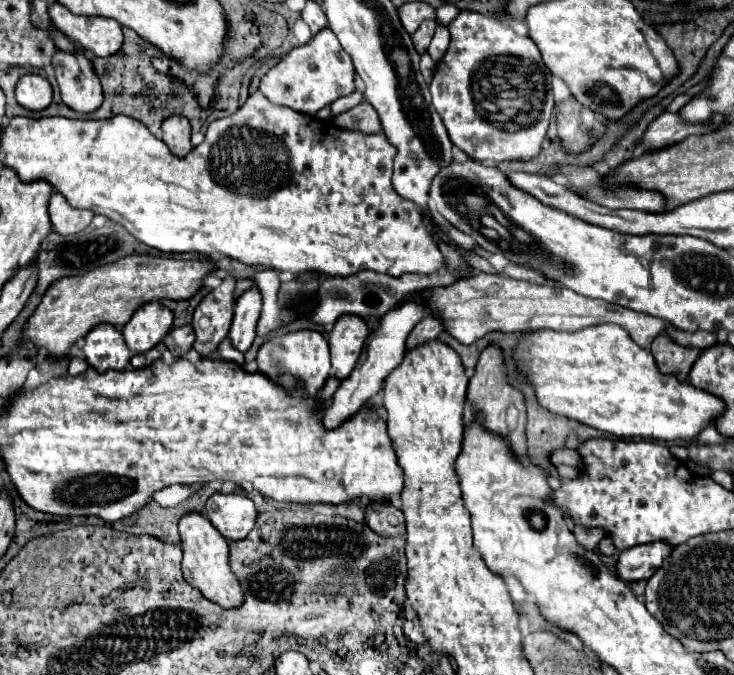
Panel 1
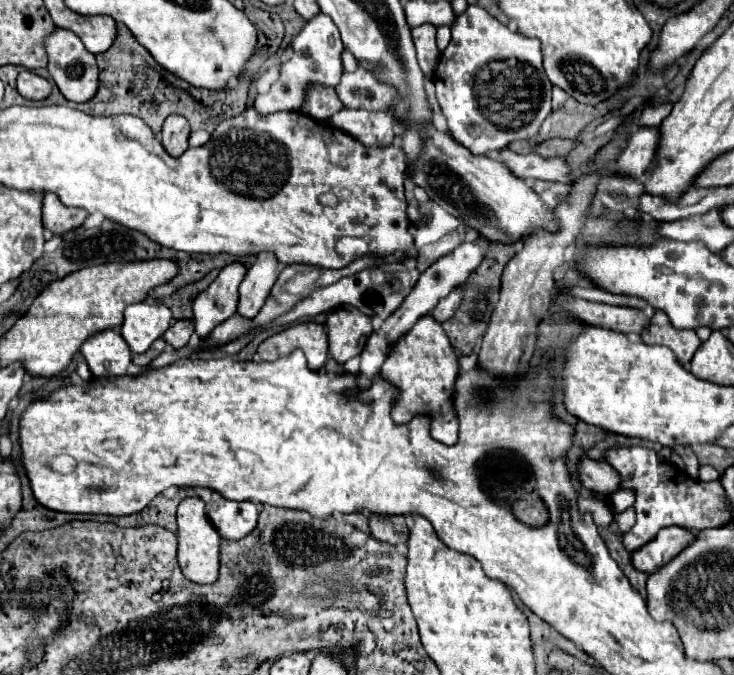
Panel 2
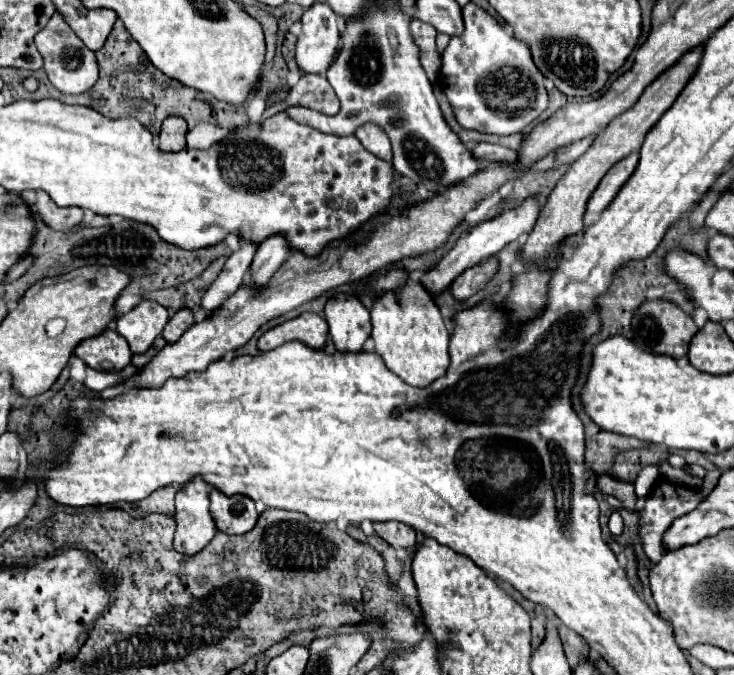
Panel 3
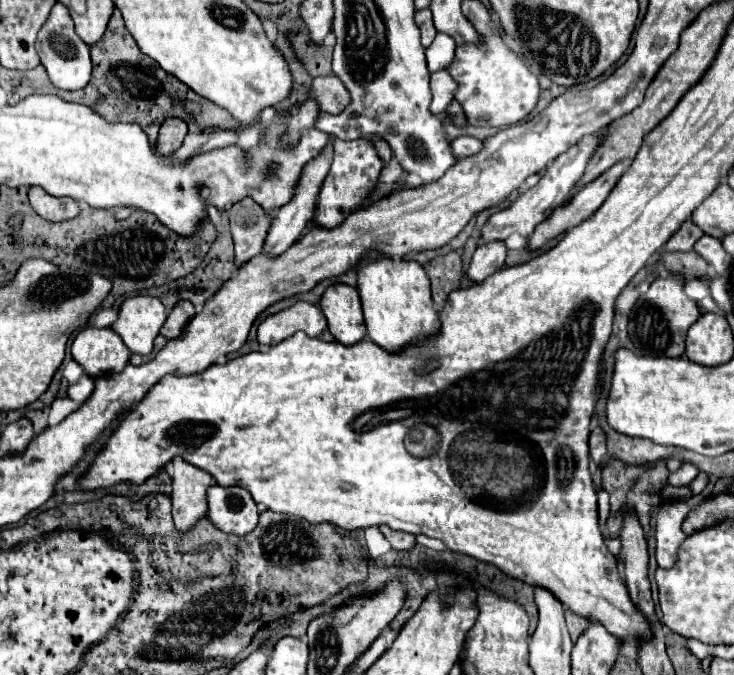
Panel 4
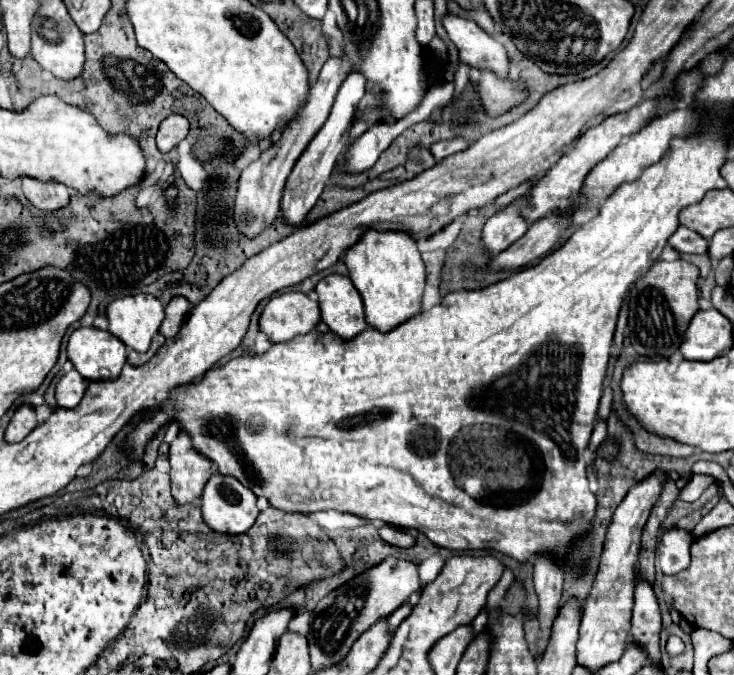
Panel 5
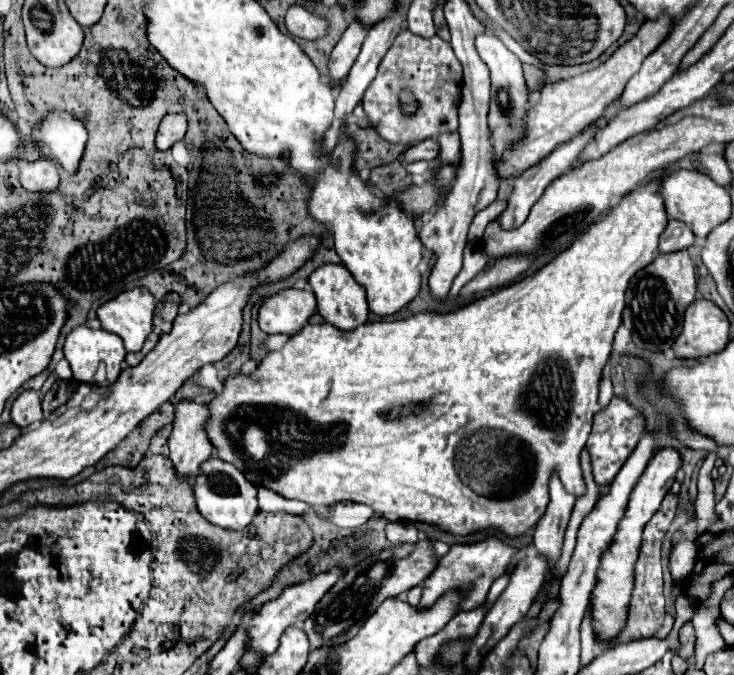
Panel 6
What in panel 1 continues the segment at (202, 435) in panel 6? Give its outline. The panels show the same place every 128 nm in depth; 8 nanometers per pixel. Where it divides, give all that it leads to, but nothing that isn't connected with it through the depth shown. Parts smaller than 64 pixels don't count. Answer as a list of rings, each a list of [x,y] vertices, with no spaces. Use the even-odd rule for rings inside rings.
[[[188,512],[180,518],[180,538],[182,538],[182,574],[184,580],[198,588],[208,600],[220,604],[222,608],[234,608],[242,602],[242,588],[238,578],[230,572],[228,566],[228,542],[212,528],[212,522],[200,512]]]

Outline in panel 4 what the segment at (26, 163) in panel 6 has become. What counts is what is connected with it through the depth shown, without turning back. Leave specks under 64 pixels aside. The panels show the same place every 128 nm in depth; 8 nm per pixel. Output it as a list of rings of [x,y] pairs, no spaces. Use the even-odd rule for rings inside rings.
[[[28,188],[28,198],[32,208],[46,220],[50,222],[60,222],[60,220],[70,220],[78,216],[80,206],[76,200],[60,200],[56,196],[48,196],[42,188]]]

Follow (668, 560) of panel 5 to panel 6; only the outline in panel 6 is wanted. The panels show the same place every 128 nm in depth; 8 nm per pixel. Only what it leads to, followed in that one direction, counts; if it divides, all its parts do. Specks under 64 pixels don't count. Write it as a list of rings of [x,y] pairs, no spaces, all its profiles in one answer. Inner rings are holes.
[[[680,540],[672,548],[670,572],[672,572],[674,580],[682,580],[682,578],[688,578],[688,574],[692,574],[696,556],[698,556],[698,544],[692,540]]]

